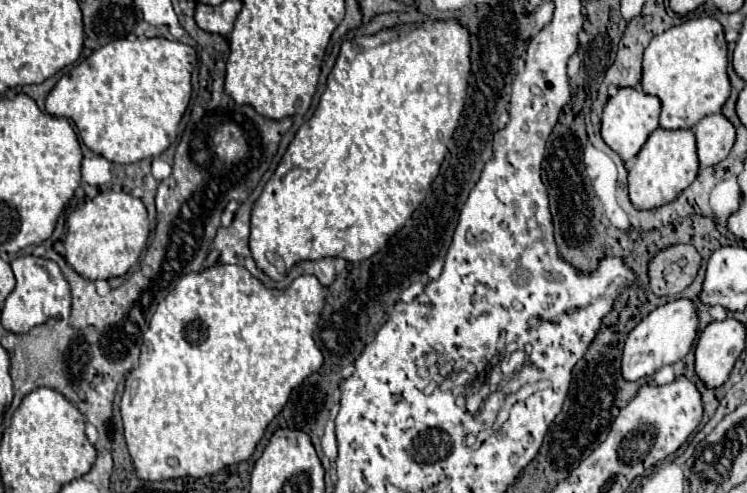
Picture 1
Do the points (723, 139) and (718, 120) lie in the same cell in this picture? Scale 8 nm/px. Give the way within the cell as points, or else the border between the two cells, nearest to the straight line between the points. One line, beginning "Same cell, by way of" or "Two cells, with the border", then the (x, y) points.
Same cell, by way of (721, 130)

